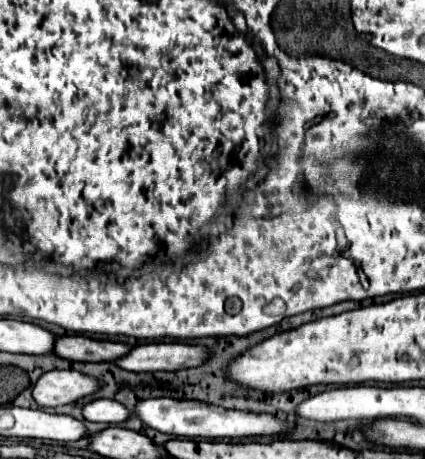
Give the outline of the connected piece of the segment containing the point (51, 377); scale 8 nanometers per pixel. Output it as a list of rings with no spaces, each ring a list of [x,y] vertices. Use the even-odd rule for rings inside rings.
[[[52,370],[42,374],[32,390],[32,398],[42,408],[72,404],[96,390],[96,380],[76,370]]]

